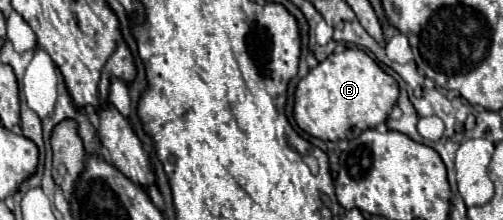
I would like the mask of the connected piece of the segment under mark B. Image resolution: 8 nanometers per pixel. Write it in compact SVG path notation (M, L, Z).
M347 48L319 62L295 88L293 118L297 126L321 140L357 138L367 128L385 122L399 96L397 82L359 48Z

